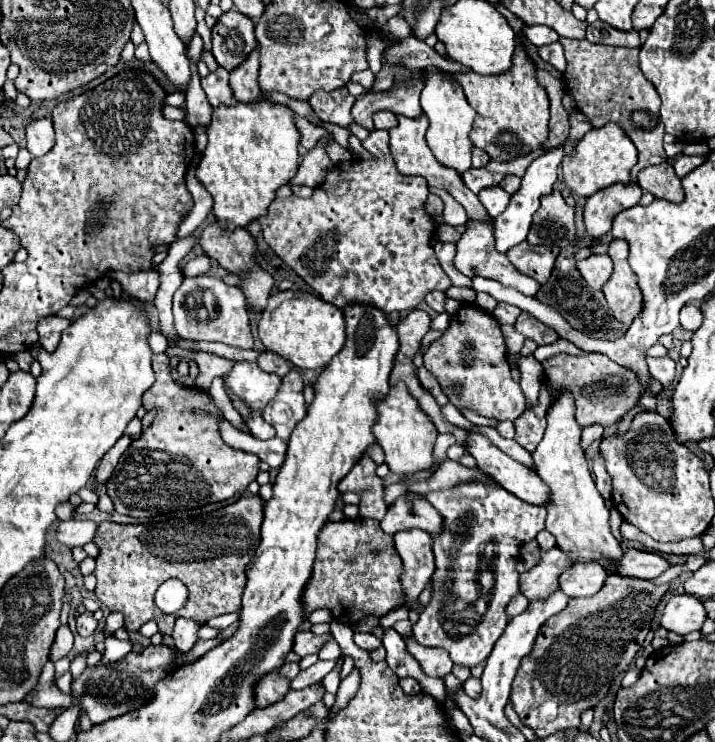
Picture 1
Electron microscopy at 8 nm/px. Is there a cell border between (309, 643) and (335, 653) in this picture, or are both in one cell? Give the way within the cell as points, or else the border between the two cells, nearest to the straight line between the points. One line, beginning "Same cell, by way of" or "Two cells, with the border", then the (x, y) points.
Two cells, with the border (317, 654), (326, 645), (326, 642), (330, 640), (330, 638), (332, 638)

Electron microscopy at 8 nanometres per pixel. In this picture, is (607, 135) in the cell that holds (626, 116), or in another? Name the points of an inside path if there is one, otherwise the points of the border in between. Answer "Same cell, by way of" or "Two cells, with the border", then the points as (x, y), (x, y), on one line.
Two cells, with the border (593, 128), (603, 127), (603, 125), (611, 121), (619, 124), (619, 127), (623, 129), (629, 136), (629, 139), (635, 144), (638, 151), (638, 161)

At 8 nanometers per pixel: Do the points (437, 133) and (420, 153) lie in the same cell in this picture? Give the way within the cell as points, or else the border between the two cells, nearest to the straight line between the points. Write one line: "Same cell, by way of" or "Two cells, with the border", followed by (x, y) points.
Two cells, with the border (424, 114), (430, 123), (426, 132), (429, 149), (431, 149), (441, 165), (455, 169), (462, 176)

